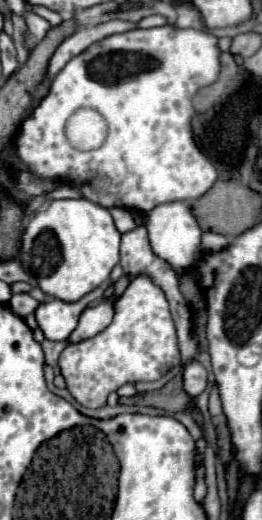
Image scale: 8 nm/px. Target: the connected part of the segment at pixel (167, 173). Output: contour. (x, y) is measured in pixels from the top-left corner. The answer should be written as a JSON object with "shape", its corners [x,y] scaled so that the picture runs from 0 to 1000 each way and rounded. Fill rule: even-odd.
{"shape":[[[649,48],[481,60],[344,87],[198,152],[191,179],[153,194],[130,217],[92,229],[61,271],[61,302],[137,337],[290,356],[313,379],[389,398],[481,398],[496,406],[565,410],[611,390],[748,387],[817,356],[832,329],[740,271],[733,187],[756,171],[809,163],[832,152],[840,102],[832,71],[809,63]],[[313,206],[374,213],[412,237],[397,275],[351,290],[282,287],[244,252],[260,225]]]}

